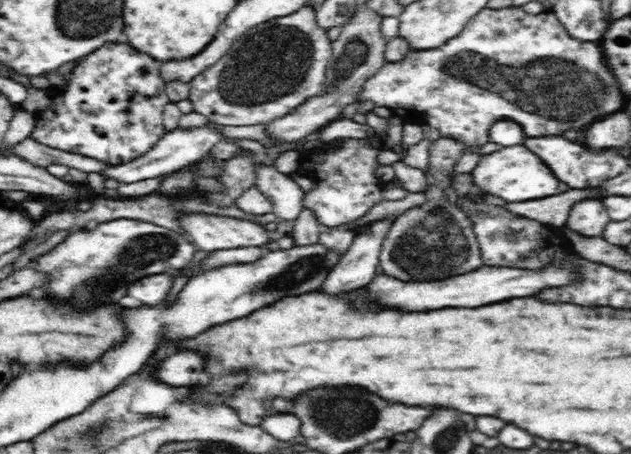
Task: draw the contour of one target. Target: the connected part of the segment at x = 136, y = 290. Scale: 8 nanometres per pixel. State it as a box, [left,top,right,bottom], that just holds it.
[128,273,172,305]

